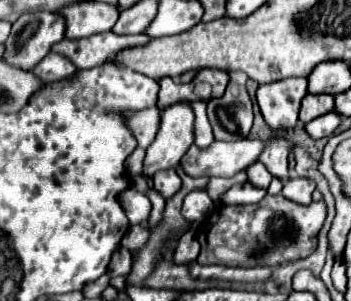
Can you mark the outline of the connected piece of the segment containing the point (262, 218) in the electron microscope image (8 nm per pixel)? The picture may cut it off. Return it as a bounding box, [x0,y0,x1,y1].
[198,194,326,268]

